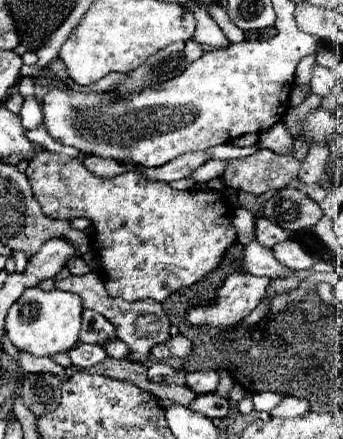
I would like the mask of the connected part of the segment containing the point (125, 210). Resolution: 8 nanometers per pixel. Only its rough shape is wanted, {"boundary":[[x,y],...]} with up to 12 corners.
{"boundary":[[50,151],[28,165],[46,217],[88,217],[124,301],[216,269],[236,241],[216,191],[134,169],[92,175]]}

